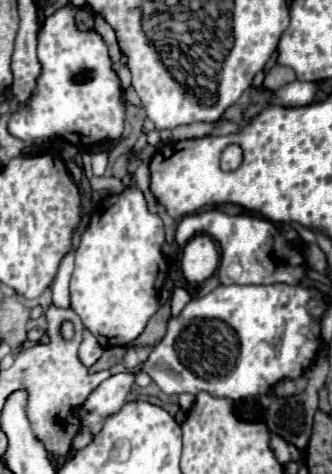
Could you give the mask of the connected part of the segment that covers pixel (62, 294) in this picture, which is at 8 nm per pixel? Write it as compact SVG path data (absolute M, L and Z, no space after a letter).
M71 249L59 263L59 271L55 277L55 283L51 287L53 291L53 303L57 307L69 307L69 279L75 265L75 251Z

